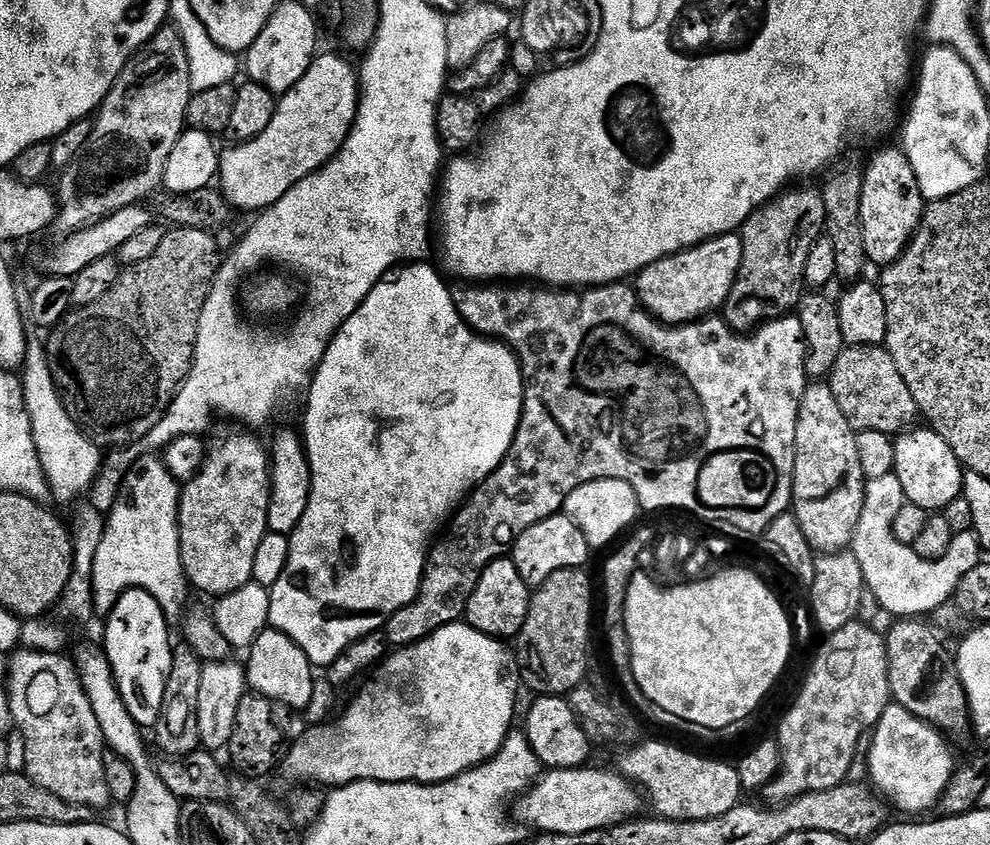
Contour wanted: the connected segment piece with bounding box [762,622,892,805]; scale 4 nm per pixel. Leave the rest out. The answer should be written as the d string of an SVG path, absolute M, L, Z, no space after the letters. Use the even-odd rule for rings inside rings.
M853 622L842 626L842 630L831 633L828 640L816 652L812 660L812 669L792 704L792 709L784 716L780 724L780 759L782 767L776 779L762 790L762 796L773 805L783 804L807 792L830 790L845 783L847 771L854 762L855 750L862 734L873 731L892 700L890 674L888 673L888 642L868 624Z

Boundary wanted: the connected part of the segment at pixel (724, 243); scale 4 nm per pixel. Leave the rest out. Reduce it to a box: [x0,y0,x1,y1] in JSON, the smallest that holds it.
[634,235,742,324]

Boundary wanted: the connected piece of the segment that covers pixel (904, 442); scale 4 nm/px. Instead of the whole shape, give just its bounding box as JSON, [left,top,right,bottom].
[894,426,966,514]

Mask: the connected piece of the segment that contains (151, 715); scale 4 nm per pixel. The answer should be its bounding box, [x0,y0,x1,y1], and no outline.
[102,588,174,729]

